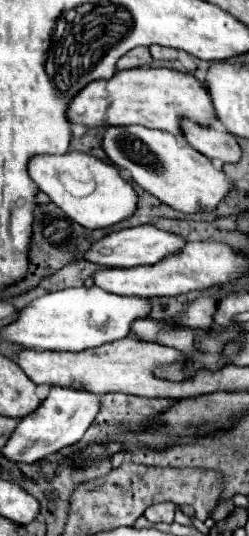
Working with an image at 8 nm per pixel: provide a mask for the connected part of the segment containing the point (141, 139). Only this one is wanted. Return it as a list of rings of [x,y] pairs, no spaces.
[[[108,126],[102,136],[102,150],[118,168],[128,170],[138,186],[160,198],[160,202],[186,214],[216,208],[232,186],[226,174],[212,166],[210,158],[164,130],[146,126]]]

